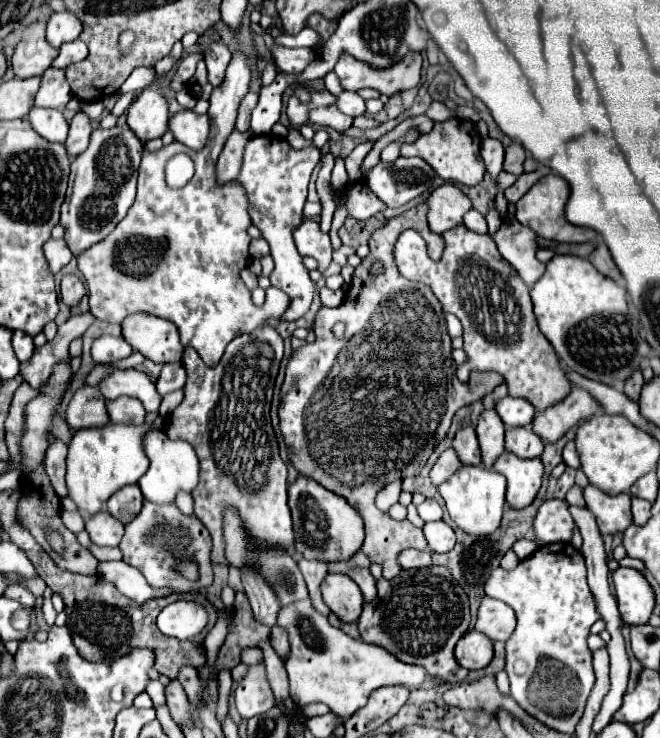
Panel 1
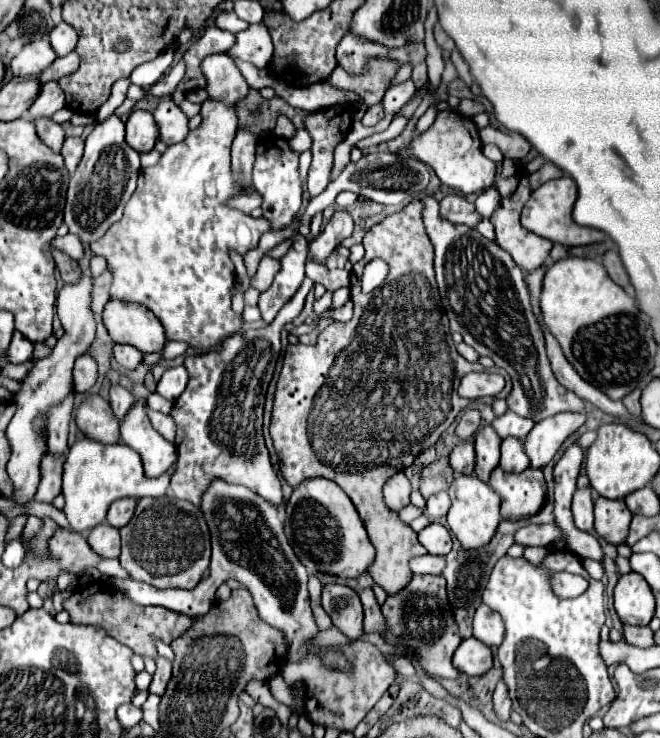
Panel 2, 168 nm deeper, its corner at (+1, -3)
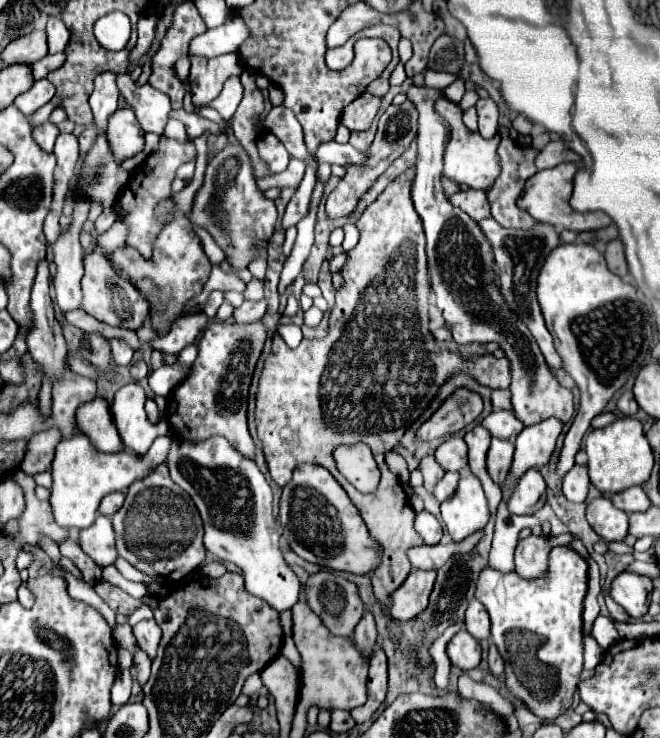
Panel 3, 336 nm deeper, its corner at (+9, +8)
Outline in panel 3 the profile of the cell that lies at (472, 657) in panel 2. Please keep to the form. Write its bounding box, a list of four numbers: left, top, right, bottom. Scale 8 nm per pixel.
[447,629,481,671]

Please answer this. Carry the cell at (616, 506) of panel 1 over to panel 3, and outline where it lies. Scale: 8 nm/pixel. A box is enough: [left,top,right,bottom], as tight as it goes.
[587,495,627,541]

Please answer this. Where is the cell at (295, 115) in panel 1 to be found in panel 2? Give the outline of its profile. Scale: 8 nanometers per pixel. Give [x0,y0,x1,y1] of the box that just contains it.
[329,58,401,108]

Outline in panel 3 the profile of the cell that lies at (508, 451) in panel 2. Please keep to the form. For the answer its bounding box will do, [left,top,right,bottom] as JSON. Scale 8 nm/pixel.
[487,437,515,485]

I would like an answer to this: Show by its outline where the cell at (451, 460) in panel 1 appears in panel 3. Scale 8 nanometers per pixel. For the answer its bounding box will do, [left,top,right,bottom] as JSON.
[417,455,443,491]

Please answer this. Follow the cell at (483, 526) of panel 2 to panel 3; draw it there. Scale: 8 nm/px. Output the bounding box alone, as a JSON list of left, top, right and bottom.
[441,473,487,541]

